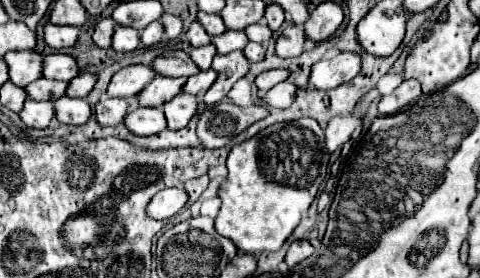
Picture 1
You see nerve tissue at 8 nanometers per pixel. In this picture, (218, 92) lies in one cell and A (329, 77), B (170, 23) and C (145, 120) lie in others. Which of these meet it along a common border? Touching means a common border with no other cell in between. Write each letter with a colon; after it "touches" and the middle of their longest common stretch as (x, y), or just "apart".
A: apart
B: apart
C: apart

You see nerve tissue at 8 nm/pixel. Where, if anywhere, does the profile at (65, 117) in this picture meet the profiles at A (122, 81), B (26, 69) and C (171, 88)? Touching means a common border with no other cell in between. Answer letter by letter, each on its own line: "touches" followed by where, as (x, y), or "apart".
A: apart
B: apart
C: apart

